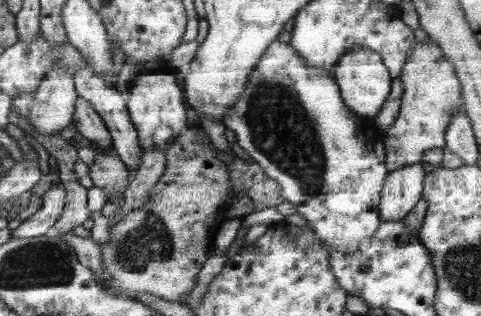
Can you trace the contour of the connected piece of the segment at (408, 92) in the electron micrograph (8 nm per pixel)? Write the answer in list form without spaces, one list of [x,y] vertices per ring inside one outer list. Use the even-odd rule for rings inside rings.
[[[429,38],[426,40],[428,42],[422,42],[422,44],[420,41],[415,40],[410,48],[405,65],[402,66],[401,74],[398,77],[403,83],[398,119],[383,133],[386,136],[387,166],[391,172],[402,166],[421,163],[425,151],[443,148],[449,119],[453,117],[453,113],[461,109],[460,80],[457,79],[452,64],[445,60],[445,54],[441,51],[440,44],[434,43]]]

